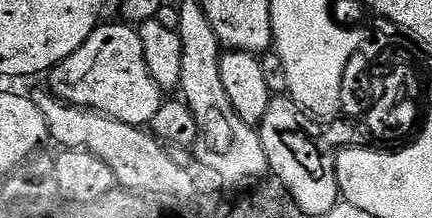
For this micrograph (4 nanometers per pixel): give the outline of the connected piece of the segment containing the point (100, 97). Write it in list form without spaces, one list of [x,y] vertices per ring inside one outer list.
[[[117,20],[110,22],[113,22],[110,26],[98,25],[97,29],[91,32],[91,36],[87,36],[87,40],[75,53],[67,56],[67,60],[63,60],[48,71],[48,89],[61,101],[69,103],[70,106],[87,106],[89,109],[98,110],[100,114],[111,116],[123,124],[148,127],[152,123],[155,112],[159,112],[161,107],[162,88],[153,79],[147,68],[147,59],[143,56],[143,40],[140,33],[132,25],[122,24]]]

